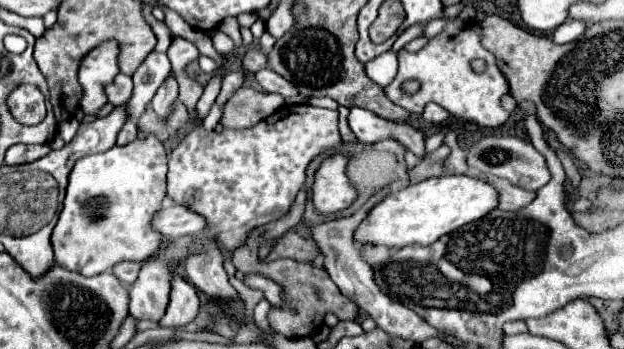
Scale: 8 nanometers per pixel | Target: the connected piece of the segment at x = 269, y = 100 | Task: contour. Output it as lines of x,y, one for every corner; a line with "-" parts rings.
241,86
225,104
221,126
231,130
243,130
259,124
261,120
273,116
285,104
283,96
255,90
251,86

